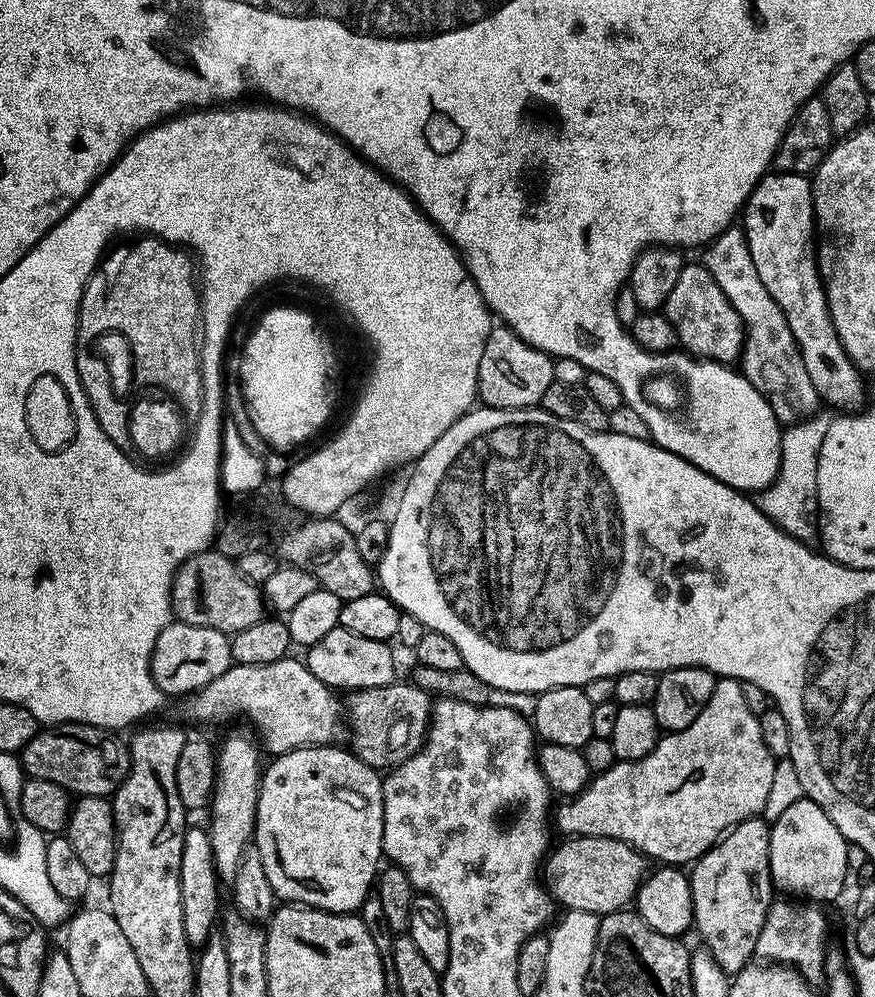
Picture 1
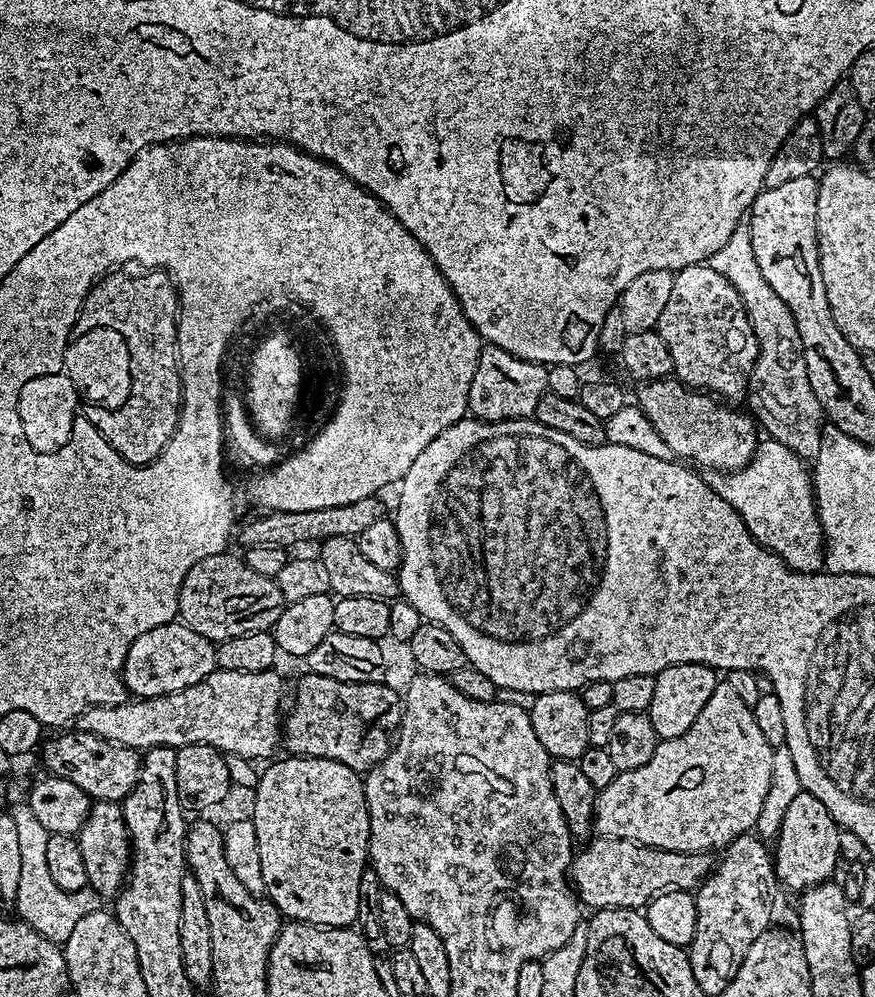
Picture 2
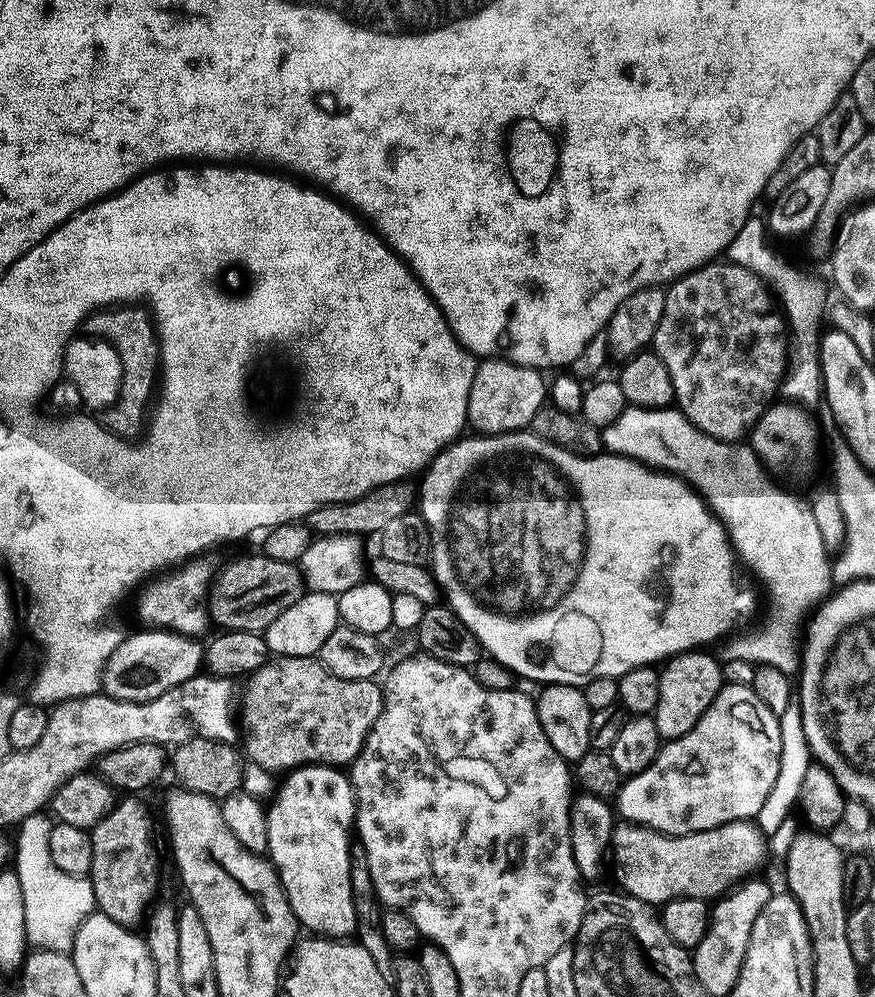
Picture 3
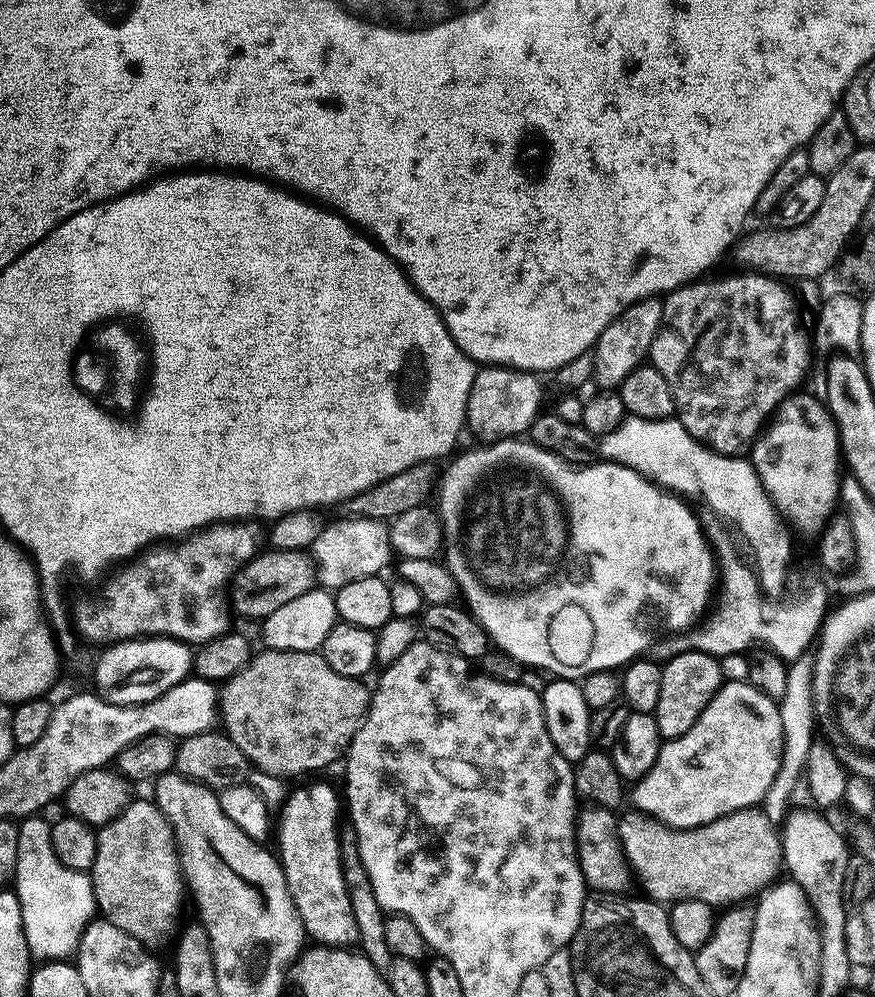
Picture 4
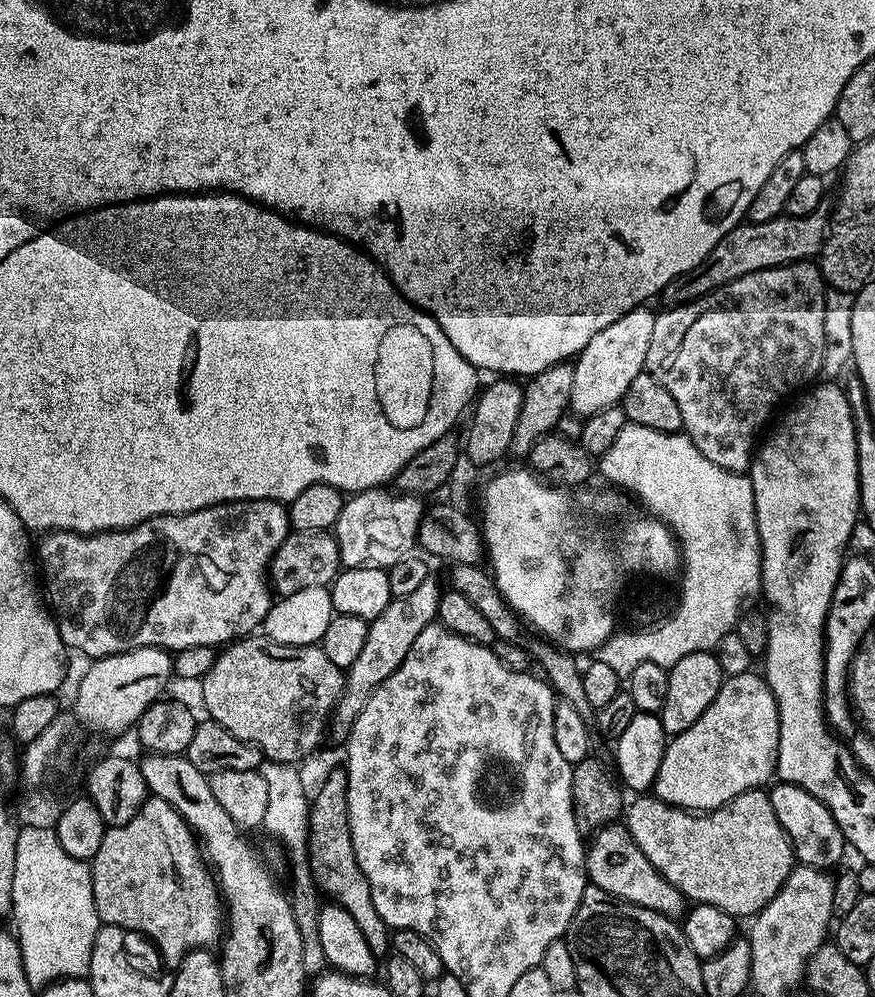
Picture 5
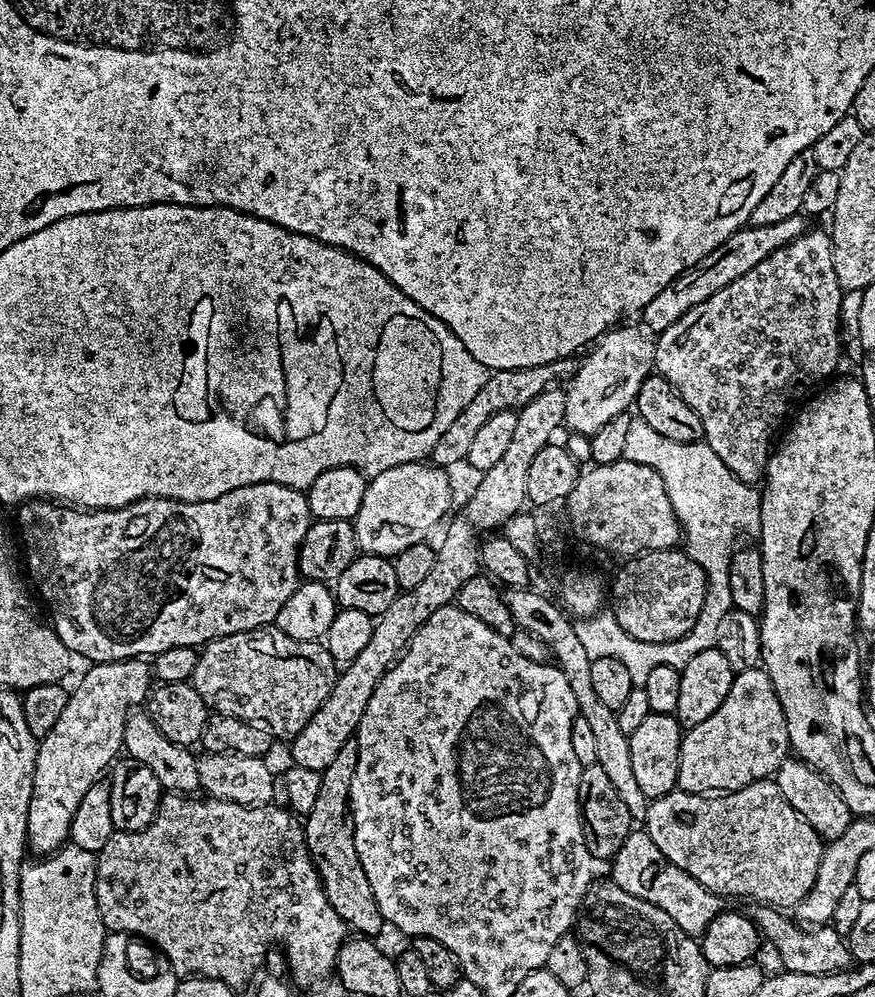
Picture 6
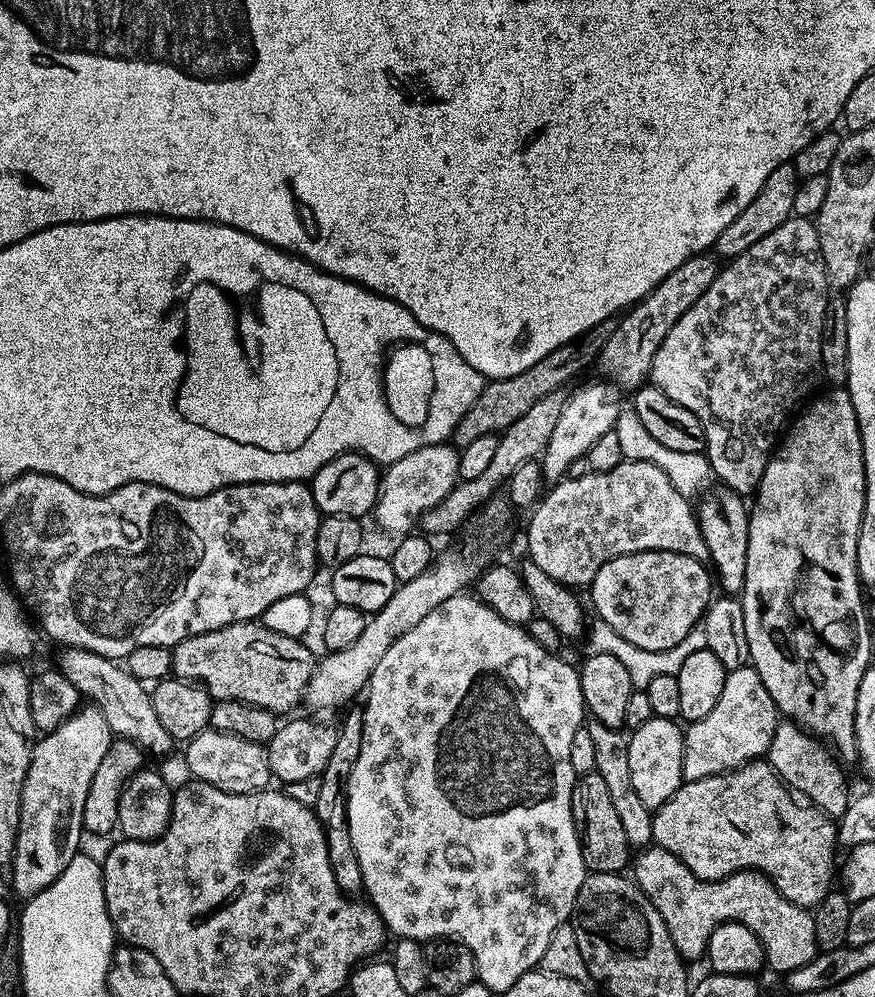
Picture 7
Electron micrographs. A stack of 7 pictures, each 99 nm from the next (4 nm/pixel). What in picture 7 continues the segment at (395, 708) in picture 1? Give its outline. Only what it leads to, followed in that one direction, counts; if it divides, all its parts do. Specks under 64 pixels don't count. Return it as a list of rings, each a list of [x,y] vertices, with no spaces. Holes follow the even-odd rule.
[[[247,620],[237,624],[227,624],[218,630],[210,630],[206,634],[194,634],[178,642],[172,649],[171,675],[175,679],[186,680],[205,688],[213,701],[237,700],[283,714],[291,708],[301,707],[312,673],[316,670],[317,657],[312,657],[311,650],[303,644],[304,642],[303,639],[294,636],[278,634],[262,622]]]

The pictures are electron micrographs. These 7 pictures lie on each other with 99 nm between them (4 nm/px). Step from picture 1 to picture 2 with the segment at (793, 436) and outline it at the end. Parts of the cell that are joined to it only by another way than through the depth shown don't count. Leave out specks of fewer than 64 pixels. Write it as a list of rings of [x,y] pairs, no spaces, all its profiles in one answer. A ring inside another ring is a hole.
[[[761,439],[747,466],[721,473],[724,488],[720,497],[748,520],[760,540],[786,554],[797,572],[816,572],[823,569],[825,545],[811,473],[805,467],[805,461],[784,443]]]

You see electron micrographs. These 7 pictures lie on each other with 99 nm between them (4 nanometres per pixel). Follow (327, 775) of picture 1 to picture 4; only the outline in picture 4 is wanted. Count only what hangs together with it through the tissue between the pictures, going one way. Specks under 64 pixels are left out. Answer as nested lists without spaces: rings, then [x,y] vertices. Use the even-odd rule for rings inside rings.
[[[323,783],[289,793],[280,812],[282,818],[278,820],[281,848],[278,856],[305,933],[311,939],[313,936],[317,945],[348,948],[359,945],[360,936],[340,862],[338,825],[341,823],[342,800],[338,792],[336,797],[331,783]]]

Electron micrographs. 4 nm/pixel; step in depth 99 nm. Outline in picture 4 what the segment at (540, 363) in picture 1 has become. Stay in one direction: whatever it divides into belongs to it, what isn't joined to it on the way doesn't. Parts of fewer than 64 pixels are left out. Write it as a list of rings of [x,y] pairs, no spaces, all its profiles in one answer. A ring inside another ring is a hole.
[[[481,367],[470,386],[467,431],[472,431],[481,445],[523,437],[541,411],[540,384],[536,380],[539,379],[533,373],[522,372],[519,368]]]

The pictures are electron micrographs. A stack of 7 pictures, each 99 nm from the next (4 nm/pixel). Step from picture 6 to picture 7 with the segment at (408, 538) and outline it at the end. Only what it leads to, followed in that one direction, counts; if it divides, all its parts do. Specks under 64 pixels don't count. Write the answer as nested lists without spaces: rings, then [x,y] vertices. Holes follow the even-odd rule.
[[[445,442],[414,450],[385,469],[381,477],[379,498],[372,511],[373,517],[376,516],[377,522],[390,532],[409,533],[426,510],[432,509],[451,492],[459,475],[460,454],[455,445]]]

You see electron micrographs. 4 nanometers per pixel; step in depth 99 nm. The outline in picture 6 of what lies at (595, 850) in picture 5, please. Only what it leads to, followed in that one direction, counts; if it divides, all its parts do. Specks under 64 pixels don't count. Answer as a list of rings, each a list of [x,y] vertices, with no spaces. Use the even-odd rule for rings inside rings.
[[[643,830],[629,831],[628,837],[612,853],[611,883],[617,885],[634,898],[646,902],[657,913],[661,912],[676,928],[681,928],[688,936],[699,937],[706,925],[722,911],[721,897],[705,891],[698,881],[678,870],[658,850]]]

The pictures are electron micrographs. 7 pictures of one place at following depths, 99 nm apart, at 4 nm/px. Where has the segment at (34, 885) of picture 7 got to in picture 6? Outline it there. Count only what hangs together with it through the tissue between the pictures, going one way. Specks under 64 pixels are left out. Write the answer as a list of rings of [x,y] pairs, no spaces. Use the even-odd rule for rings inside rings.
[[[143,659],[110,660],[96,662],[80,680],[80,685],[68,693],[66,710],[54,722],[54,730],[46,734],[36,750],[34,766],[34,786],[30,798],[30,814],[28,815],[28,847],[36,854],[51,854],[65,847],[68,840],[70,822],[74,818],[74,810],[78,810],[78,802],[82,802],[86,790],[94,786],[100,779],[100,772],[107,773],[114,761],[121,755],[124,747],[124,723],[134,706],[140,706],[148,699],[150,691],[150,668]]]

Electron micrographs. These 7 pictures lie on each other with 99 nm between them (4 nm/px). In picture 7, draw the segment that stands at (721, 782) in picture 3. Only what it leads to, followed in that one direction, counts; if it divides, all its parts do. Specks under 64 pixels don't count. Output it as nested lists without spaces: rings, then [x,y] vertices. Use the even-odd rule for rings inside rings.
[[[745,666],[729,671],[726,682],[722,682],[722,695],[718,703],[706,718],[693,720],[683,729],[684,733],[684,779],[685,781],[698,778],[710,778],[714,774],[729,772],[741,768],[751,760],[758,760],[768,755],[768,747],[776,733],[778,713],[774,698],[770,698],[770,690],[762,686],[762,678],[758,678],[756,669]]]

